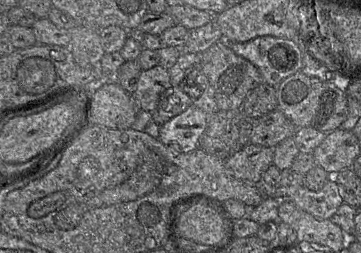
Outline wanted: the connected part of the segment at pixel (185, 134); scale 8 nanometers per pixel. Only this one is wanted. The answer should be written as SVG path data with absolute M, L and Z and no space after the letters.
M192 104L160 126L160 141L172 149L190 153L199 148L199 139L208 122L208 114Z

